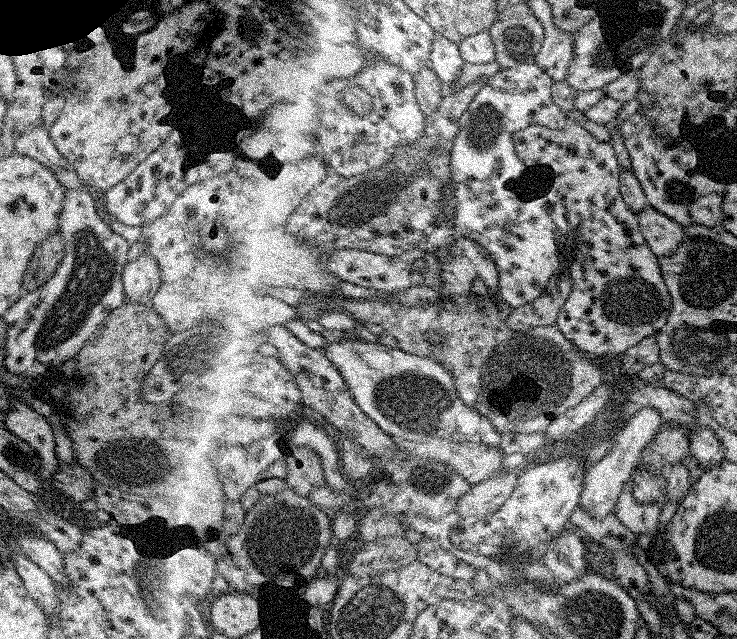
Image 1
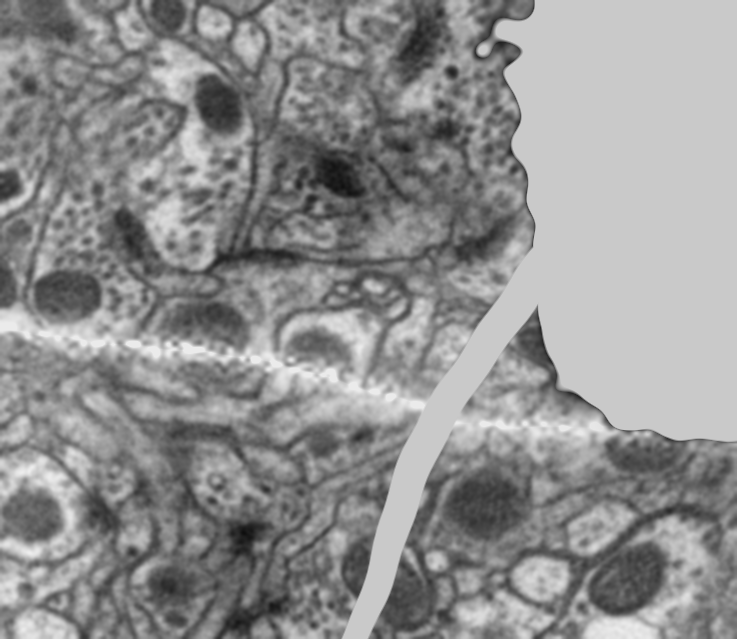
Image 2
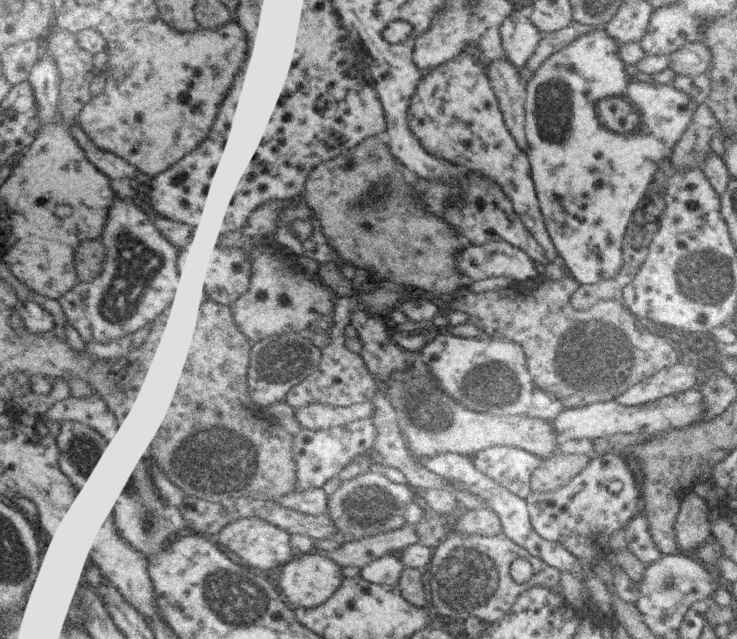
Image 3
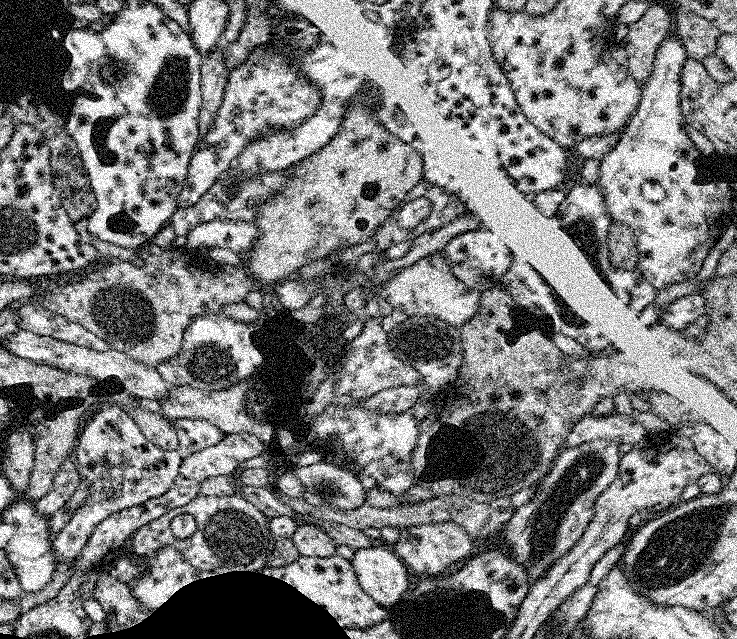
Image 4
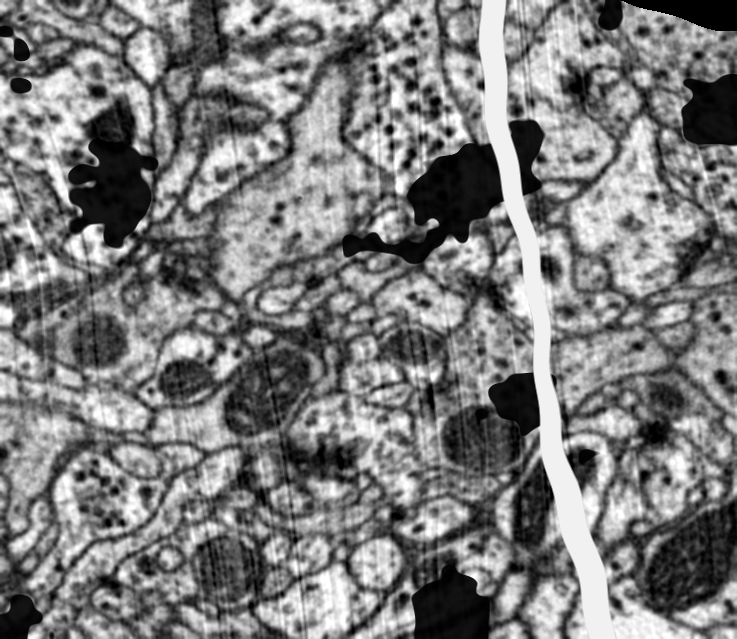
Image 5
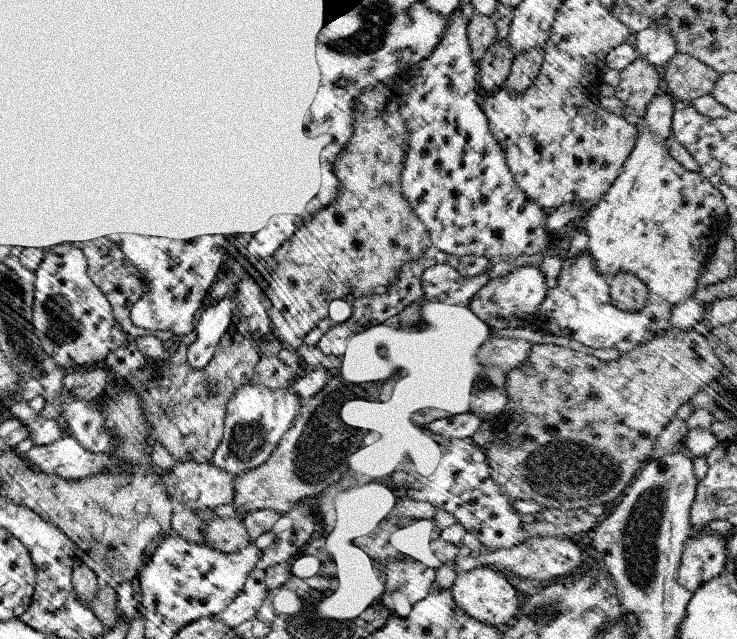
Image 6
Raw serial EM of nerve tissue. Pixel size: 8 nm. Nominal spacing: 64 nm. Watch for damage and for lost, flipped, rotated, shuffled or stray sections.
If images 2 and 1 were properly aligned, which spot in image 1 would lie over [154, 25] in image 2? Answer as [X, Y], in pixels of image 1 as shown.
[532, 53]

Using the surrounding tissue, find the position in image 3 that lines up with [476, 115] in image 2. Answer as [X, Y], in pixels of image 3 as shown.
[305, 131]

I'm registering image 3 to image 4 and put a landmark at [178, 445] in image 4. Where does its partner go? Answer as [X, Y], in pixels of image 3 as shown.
[528, 482]

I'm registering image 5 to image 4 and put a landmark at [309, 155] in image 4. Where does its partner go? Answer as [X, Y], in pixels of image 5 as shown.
[268, 171]

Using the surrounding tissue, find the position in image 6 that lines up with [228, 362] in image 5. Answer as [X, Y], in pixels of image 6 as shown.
[288, 414]

